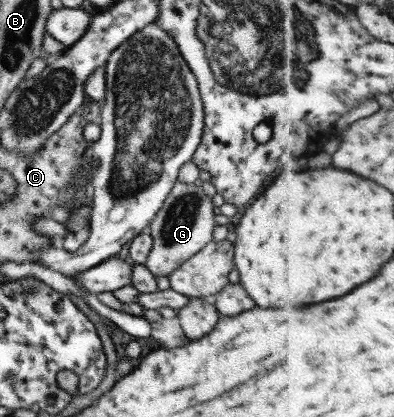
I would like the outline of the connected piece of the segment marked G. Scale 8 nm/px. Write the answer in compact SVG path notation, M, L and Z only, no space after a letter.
M178 181L173 184L162 206L146 226L152 246L144 267L153 277L168 277L182 262L188 260L208 242L213 241L212 231L216 224L212 207L212 201L204 194L200 186Z

